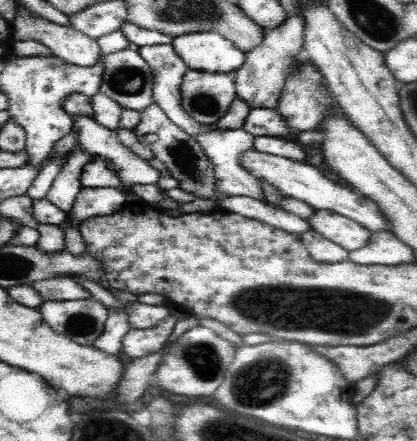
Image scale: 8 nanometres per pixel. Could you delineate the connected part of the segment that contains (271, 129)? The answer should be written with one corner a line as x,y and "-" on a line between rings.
269,107
251,108
243,128
257,137
287,138
287,135
293,133
293,129
288,127
280,111

